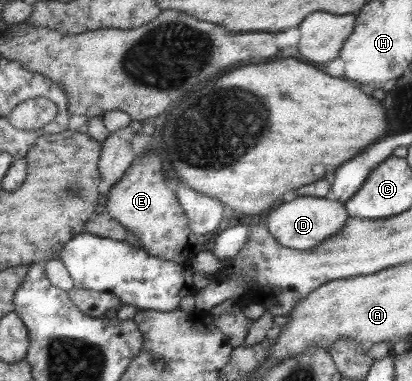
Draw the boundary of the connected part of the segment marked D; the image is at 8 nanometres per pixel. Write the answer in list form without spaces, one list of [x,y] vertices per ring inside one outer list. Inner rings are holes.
[[[310,196],[295,198],[292,202],[284,202],[284,204],[276,204],[265,214],[264,220],[266,220],[269,233],[282,246],[294,250],[308,250],[320,245],[322,241],[336,234],[349,218],[345,206],[338,204],[338,201],[332,202],[332,199],[326,197]]]

